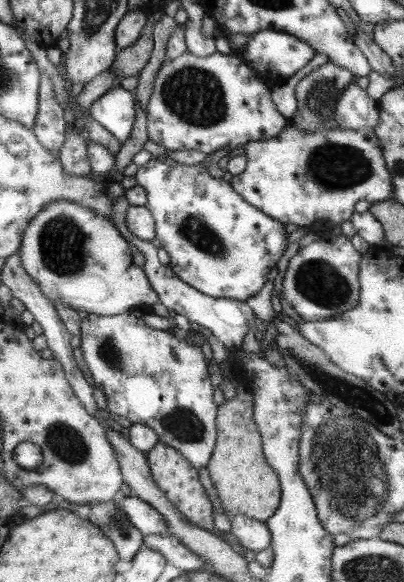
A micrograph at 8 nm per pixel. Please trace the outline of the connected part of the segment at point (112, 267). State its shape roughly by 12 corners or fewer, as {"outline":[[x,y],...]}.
{"outline":[[69,199],[19,255],[53,305],[115,316],[159,302],[113,221]]}

